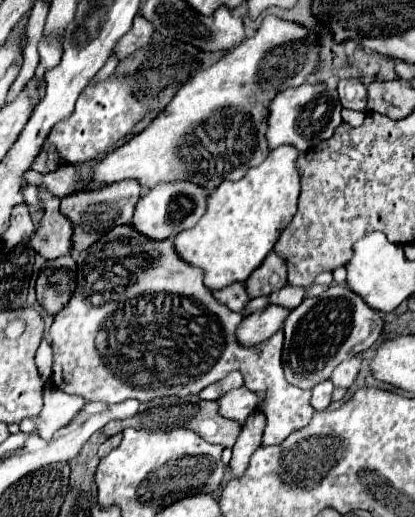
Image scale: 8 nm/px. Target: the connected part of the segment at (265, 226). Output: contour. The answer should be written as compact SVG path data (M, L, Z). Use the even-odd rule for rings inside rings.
M282 145L262 161L262 165L250 169L240 181L224 181L218 189L212 191L208 197L208 209L202 219L192 227L174 237L174 249L178 255L188 261L190 265L198 265L204 269L204 283L212 291L224 289L234 281L246 281L254 269L266 259L266 255L274 249L280 233L288 227L296 213L296 203L300 195L300 173L298 173L298 157L302 153L292 145Z

